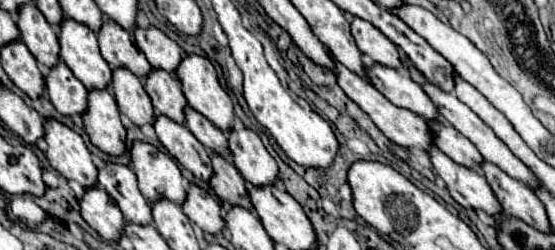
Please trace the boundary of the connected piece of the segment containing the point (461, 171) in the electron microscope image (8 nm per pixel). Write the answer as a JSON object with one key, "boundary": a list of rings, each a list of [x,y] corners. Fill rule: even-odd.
{"boundary":[[[430,146],[426,154],[434,166],[434,172],[446,182],[450,196],[458,204],[462,204],[464,208],[480,208],[490,216],[502,212],[500,204],[496,202],[496,196],[492,194],[486,178],[480,172],[456,164],[436,146]]]}

